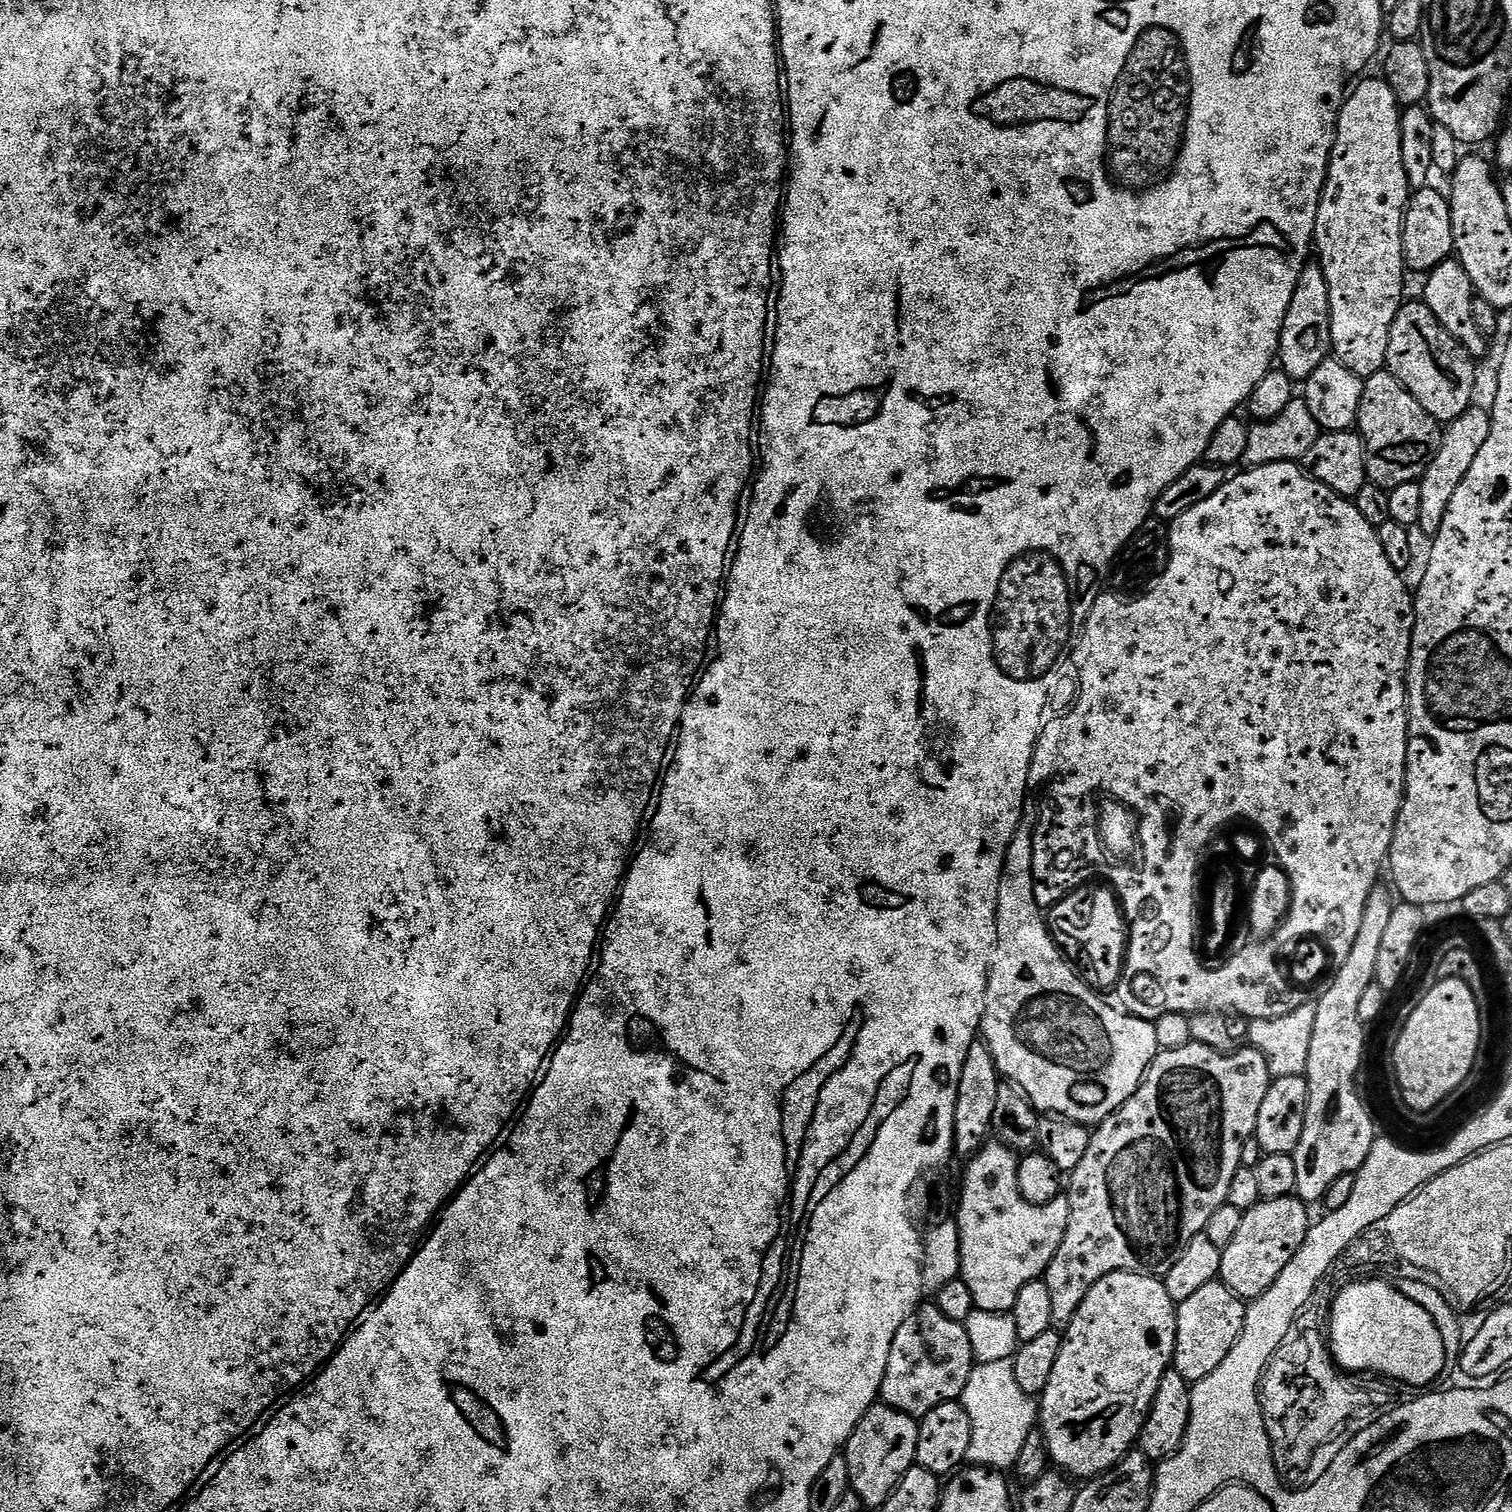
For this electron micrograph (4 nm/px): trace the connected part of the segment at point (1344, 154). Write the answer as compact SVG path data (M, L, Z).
M1363 80L1359 81L1361 84L1357 88L1355 85L1347 93L1344 105L1340 108L1332 160L1328 163L1328 177L1318 206L1314 248L1317 253L1320 251L1318 263L1324 270L1330 290L1332 352L1335 359L1340 360L1342 366L1346 366L1346 370L1354 370L1354 374L1367 378L1385 371L1390 326L1394 326L1394 318L1400 305L1406 300L1402 230L1410 189L1406 170L1402 166L1402 106L1394 90L1390 90L1387 80Z

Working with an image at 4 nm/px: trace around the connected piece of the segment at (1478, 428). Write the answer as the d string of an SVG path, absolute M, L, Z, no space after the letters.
M1473 406L1458 418L1447 421L1444 428L1444 441L1436 455L1436 461L1431 464L1420 477L1418 483L1422 490L1422 514L1420 515L1419 531L1424 531L1428 538L1434 538L1442 526L1442 518L1446 518L1450 498L1454 498L1454 490L1466 478L1470 466L1474 466L1474 458L1478 458L1478 450L1490 438L1492 418L1487 407Z

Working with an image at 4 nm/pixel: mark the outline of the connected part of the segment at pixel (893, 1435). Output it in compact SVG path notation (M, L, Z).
M877 1402L866 1410L842 1449L846 1470L850 1470L850 1490L858 1494L865 1509L880 1509L900 1485L900 1479L916 1464L919 1429L917 1417L902 1414L902 1410L894 1410L889 1404Z

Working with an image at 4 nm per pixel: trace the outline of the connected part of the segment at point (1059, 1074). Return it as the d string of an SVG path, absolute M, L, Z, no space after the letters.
M1032 802L1025 803L1024 817L1006 850L1006 862L1002 866L998 886L998 938L992 955L992 969L988 972L986 1006L980 1032L1001 1077L1022 1086L1037 1112L1095 1126L1113 1116L1136 1093L1153 1058L1161 1049L1155 1023L1131 1015L1119 1007L1111 1008L1100 997L1103 995L1094 990L1069 963L1060 945L1053 939L1045 913L1034 898L1034 834L1039 820L1039 807Z

